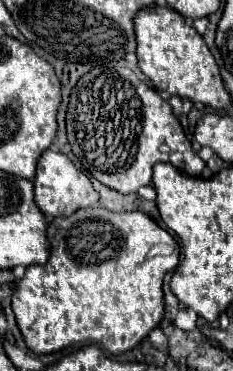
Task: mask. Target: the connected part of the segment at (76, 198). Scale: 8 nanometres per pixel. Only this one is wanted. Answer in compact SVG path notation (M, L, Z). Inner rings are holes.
M45 151L37 163L37 175L35 175L35 203L45 213L47 219L55 217L69 217L77 209L83 207L95 207L99 205L99 193L93 189L89 177L73 165L69 157L55 151Z

